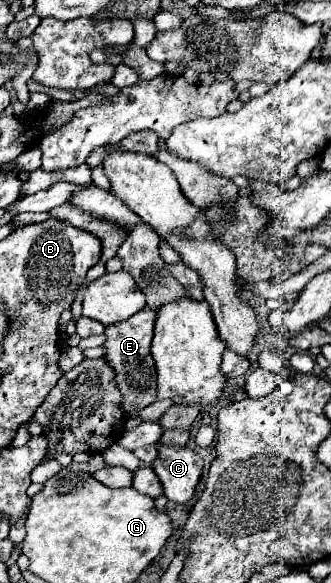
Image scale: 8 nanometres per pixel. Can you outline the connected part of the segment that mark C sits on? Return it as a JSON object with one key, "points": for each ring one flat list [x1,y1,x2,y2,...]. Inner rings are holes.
{"points":[[158,446,158,458,152,466,170,502,188,504,194,498,204,468,204,460,194,450]]}

